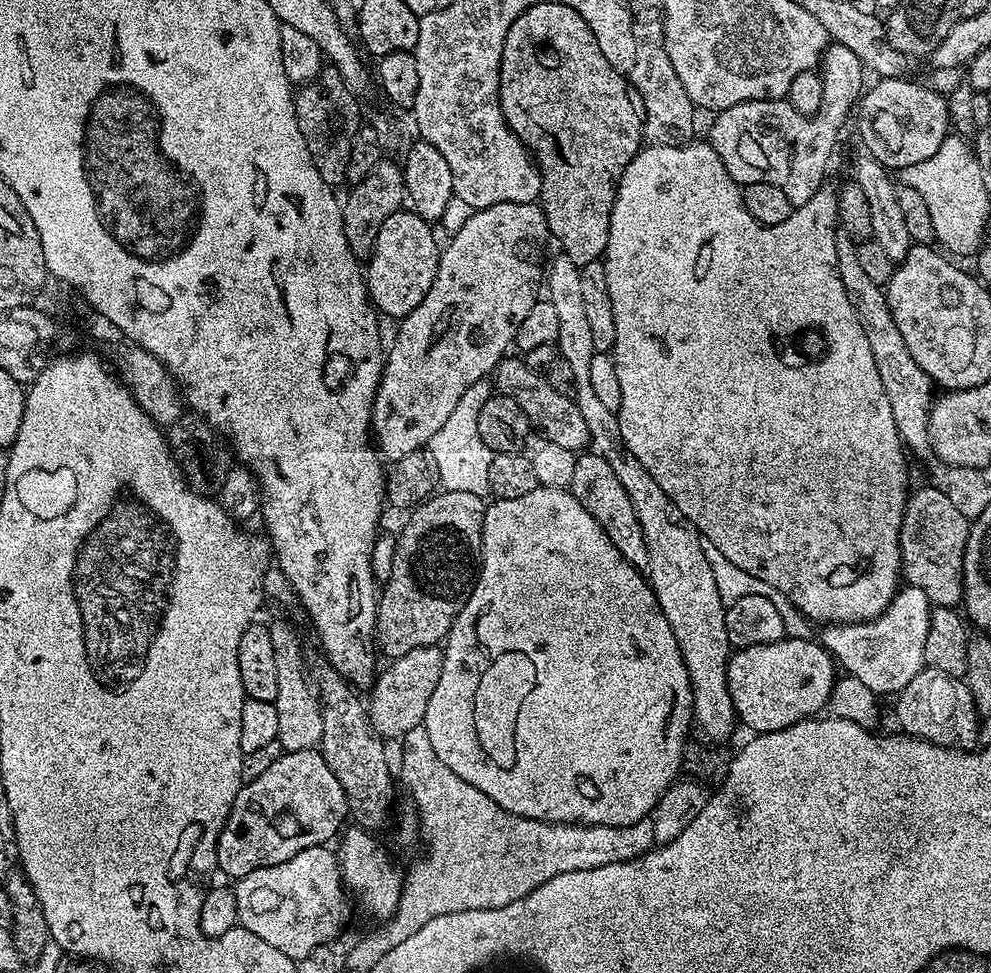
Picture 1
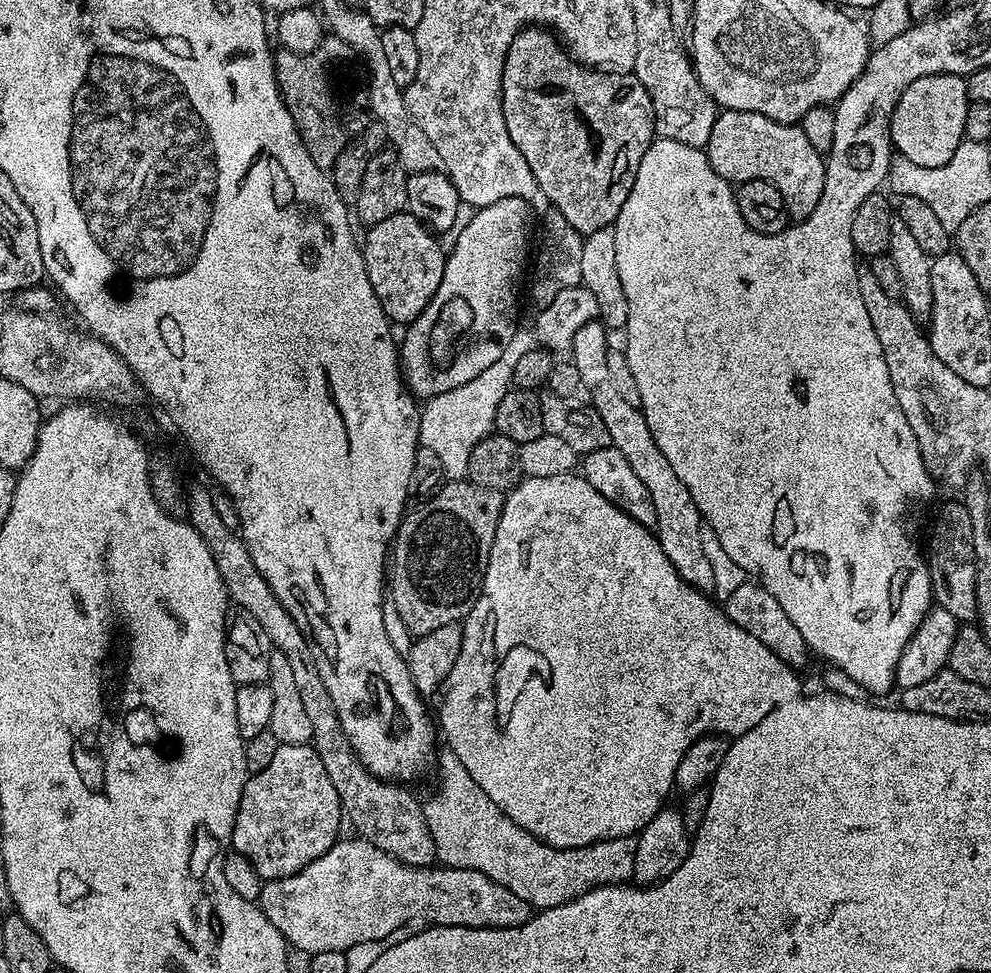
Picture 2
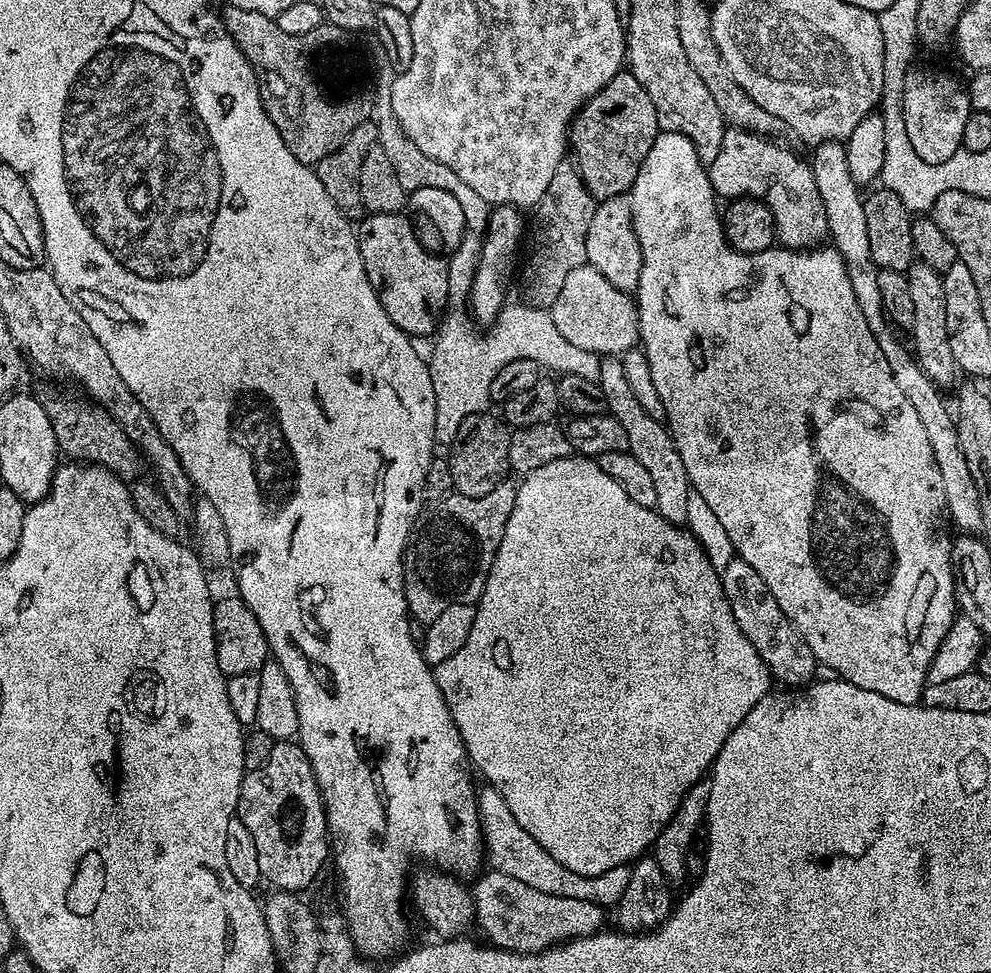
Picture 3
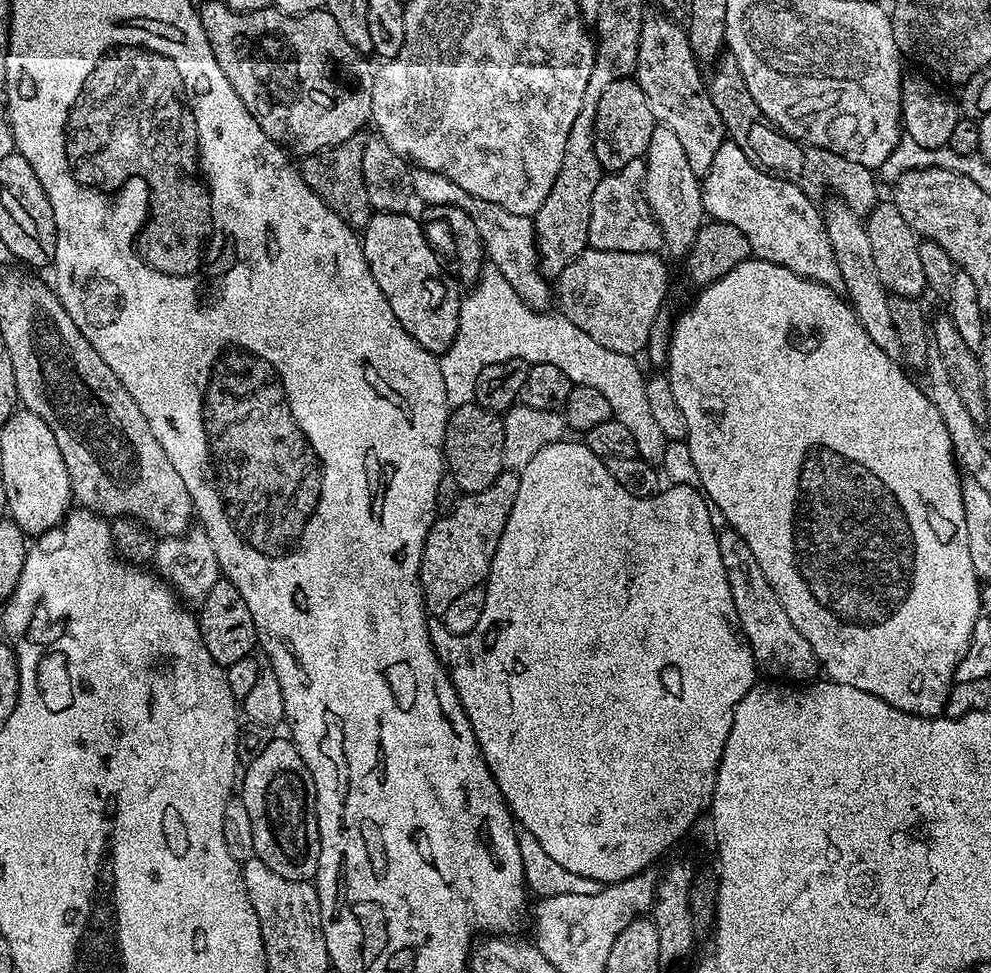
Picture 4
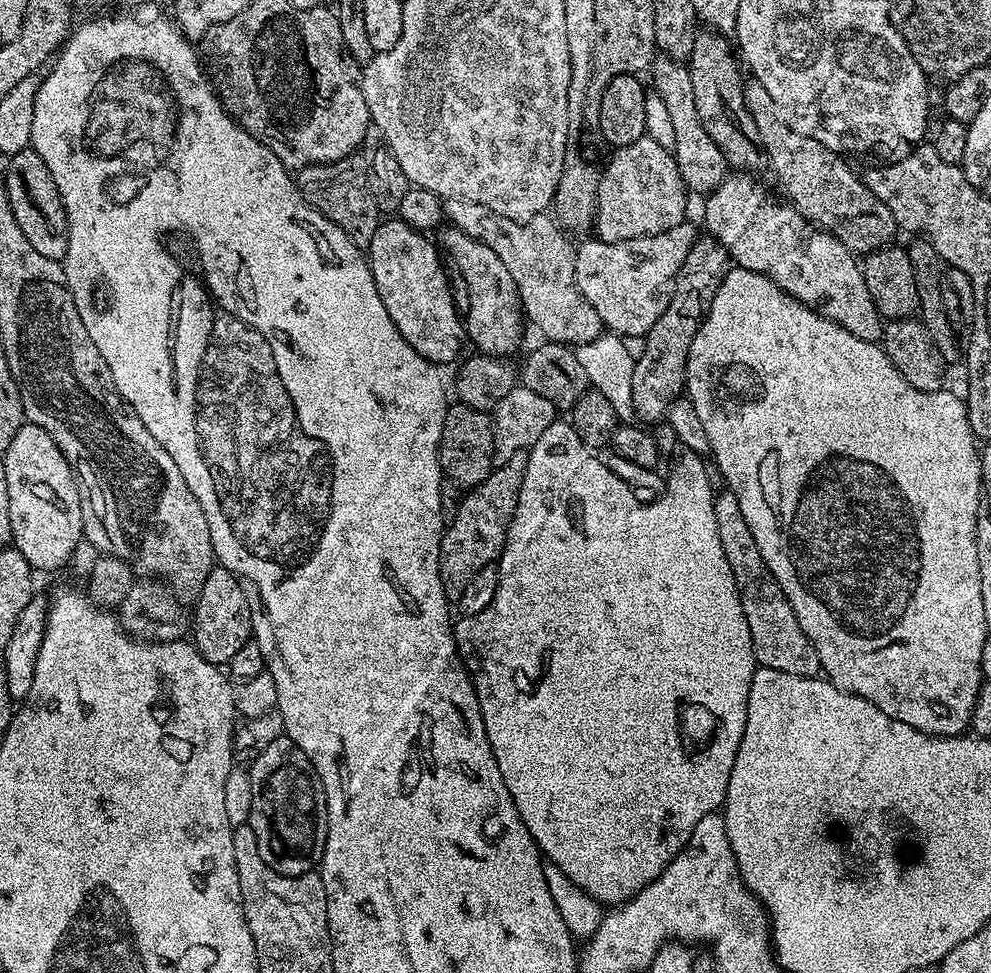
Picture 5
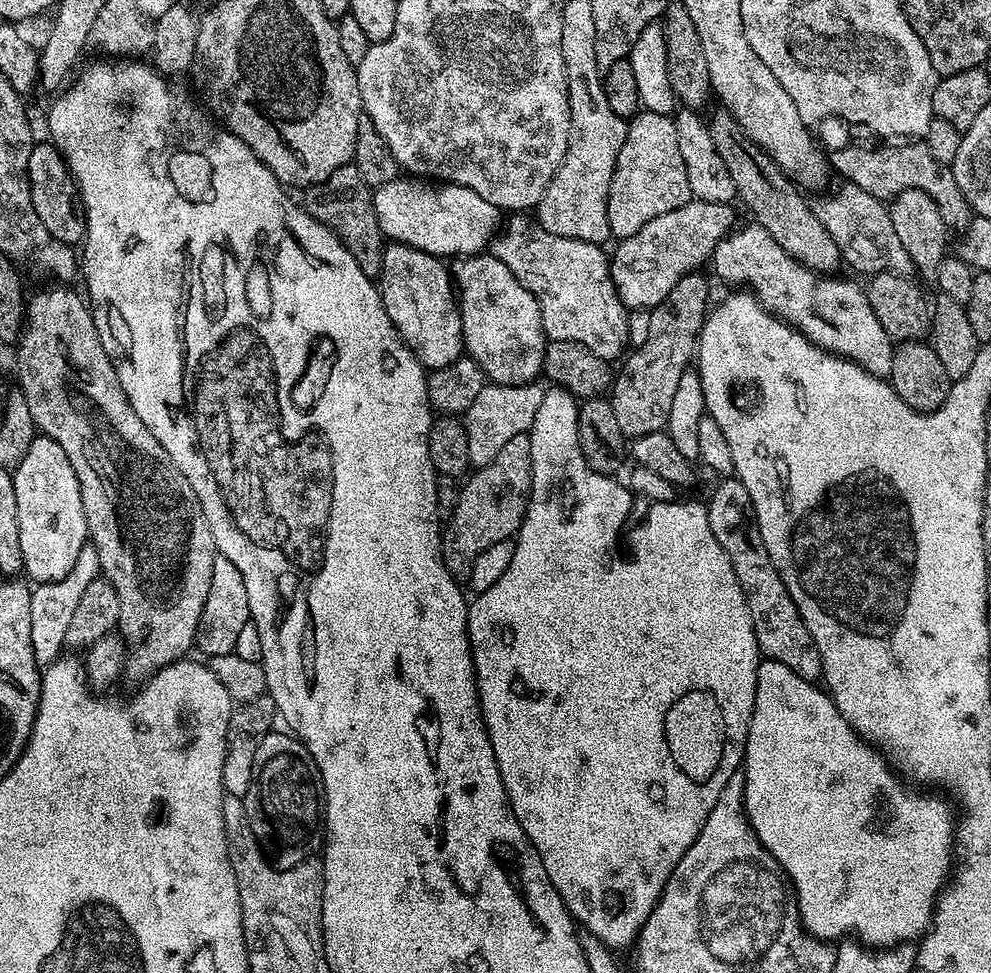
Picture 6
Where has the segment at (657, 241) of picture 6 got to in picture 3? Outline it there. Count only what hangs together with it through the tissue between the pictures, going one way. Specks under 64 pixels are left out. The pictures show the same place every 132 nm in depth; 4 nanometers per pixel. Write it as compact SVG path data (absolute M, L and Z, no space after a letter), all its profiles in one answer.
M587 262L566 277L550 311L554 326L558 326L566 342L590 350L601 358L620 356L640 344L640 319L635 299L618 286L606 282L606 278Z

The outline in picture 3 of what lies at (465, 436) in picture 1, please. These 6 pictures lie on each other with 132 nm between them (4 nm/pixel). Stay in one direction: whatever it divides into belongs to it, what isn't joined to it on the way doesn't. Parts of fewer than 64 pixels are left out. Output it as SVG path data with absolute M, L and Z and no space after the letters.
M525 302L517 303L505 303L495 317L496 325L485 336L474 325L468 324L467 318L460 312L454 313L452 317L449 315L446 322L441 323L435 337L436 345L430 355L430 367L436 399L434 434L444 446L451 444L467 415L485 411L489 407L490 386L494 378L498 378L498 370L502 370L502 366L510 366L510 362L534 360L541 369L548 371L549 368L561 377L578 375L590 380L599 377L601 357L566 342L558 326L554 326L551 311L532 308Z

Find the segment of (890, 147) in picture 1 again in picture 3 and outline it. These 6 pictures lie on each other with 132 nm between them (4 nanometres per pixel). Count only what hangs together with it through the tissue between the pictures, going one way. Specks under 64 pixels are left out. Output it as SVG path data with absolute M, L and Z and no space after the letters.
M909 68L902 97L902 114L906 122L906 138L922 162L941 164L961 151L962 130L972 112L972 103L963 83L959 84L954 77L936 68Z

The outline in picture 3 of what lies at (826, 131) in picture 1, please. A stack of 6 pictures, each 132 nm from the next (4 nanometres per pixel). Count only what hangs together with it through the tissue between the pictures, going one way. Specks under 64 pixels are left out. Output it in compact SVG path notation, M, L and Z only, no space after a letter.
M728 128L722 138L722 150L714 157L714 162L707 165L708 177L717 197L725 201L736 200L739 196L752 196L763 200L770 214L774 214L777 241L785 248L807 250L825 243L828 236L826 222L826 206L822 206L822 198L818 194L818 186L814 182L812 165L807 159L795 156L788 148L775 144L775 139L759 136L756 132L747 132L741 128Z

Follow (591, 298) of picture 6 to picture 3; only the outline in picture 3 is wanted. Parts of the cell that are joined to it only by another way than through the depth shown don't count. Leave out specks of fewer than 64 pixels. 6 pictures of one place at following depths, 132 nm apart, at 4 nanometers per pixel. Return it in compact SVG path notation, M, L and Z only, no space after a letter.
M388 78L381 84L379 81L375 85L371 119L376 121L378 146L386 154L386 158L390 158L390 166L394 166L394 174L398 177L398 183L402 185L404 193L422 190L422 186L434 186L437 190L446 190L450 194L454 194L455 200L462 206L462 214L466 214L468 231L481 234L487 232L490 215L488 203L475 190L470 190L470 186L466 186L466 182L462 182L462 178L458 178L458 174L454 174L454 170L450 170L450 166L442 166L442 162L434 162L434 158L422 154L422 150L418 150L418 146L414 146L414 142L410 142L410 138L406 138L406 134L398 126L398 122L394 118L394 110L390 106L391 89L392 80Z

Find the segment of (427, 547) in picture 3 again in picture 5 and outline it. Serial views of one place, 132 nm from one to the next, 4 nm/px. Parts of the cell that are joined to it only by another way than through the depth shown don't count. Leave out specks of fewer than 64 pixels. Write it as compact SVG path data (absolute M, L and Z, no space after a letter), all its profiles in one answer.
M527 451L519 452L493 467L492 472L478 486L469 487L463 493L458 514L447 521L440 537L440 577L449 601L459 601L466 582L482 570L482 566L496 564L504 549L506 534L518 506L518 494L522 494L522 478L526 478Z

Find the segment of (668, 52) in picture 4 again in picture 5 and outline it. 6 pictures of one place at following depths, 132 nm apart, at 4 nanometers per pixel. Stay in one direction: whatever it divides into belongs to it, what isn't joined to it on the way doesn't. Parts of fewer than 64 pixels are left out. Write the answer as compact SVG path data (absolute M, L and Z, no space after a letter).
M660 54L652 61L651 72L651 91L656 92L658 98L662 98L662 103L666 105L674 126L674 146L670 151L676 157L676 165L682 174L684 184L689 193L710 193L730 175L730 169L722 150L714 146L714 138L706 134L702 121L698 119L698 109L694 106L694 86L690 83L690 70L687 63L670 58L666 54Z

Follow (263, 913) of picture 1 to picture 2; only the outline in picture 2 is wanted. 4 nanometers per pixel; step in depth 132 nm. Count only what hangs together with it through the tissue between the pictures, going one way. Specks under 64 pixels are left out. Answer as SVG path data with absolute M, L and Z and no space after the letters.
M337 839L336 844L326 850L326 854L314 858L314 862L298 870L298 874L290 874L281 880L265 880L260 885L260 909L266 914L266 918L270 918L270 922L274 922L274 930L278 930L278 934L282 934L282 938L287 940L295 951L297 948L305 954L326 950L345 953L349 948L356 948L366 942L379 945L395 937L395 932L407 924L467 928L522 926L534 914L532 905L518 898L518 894L510 894L506 886L486 878L476 870L443 866L412 868L378 850L378 846L374 846L369 840L344 839Z

